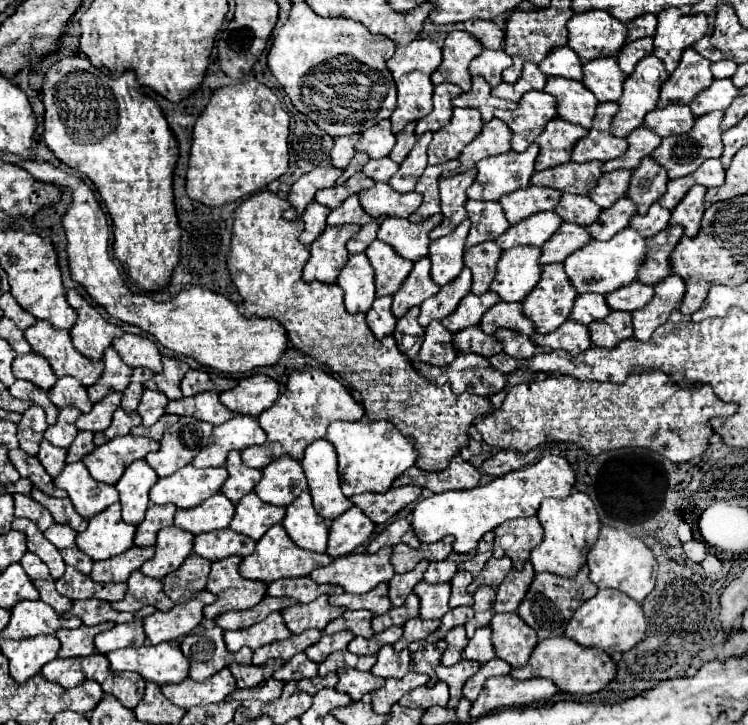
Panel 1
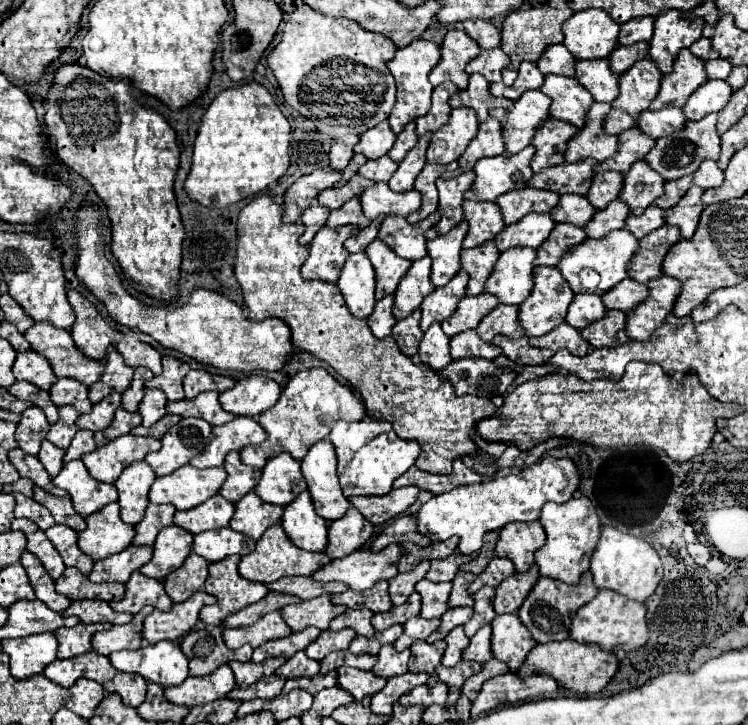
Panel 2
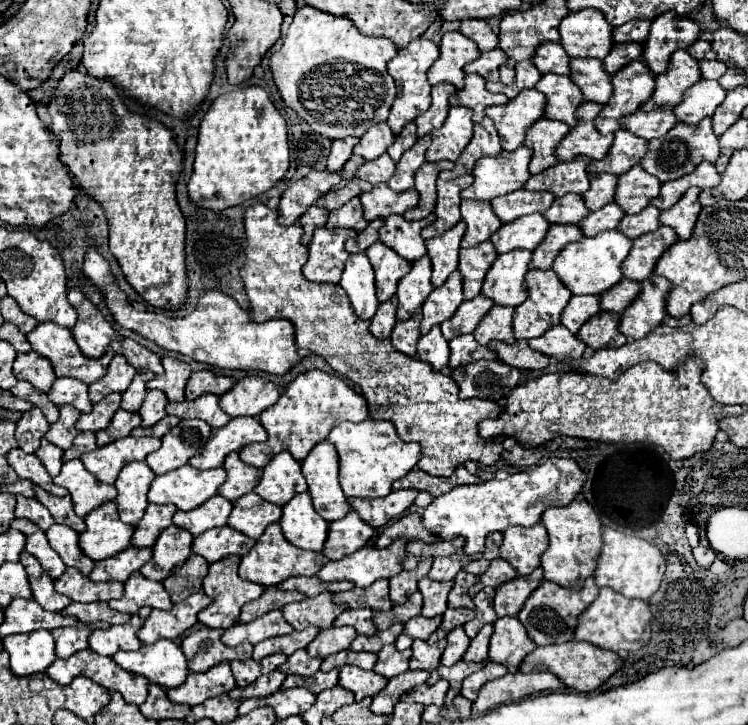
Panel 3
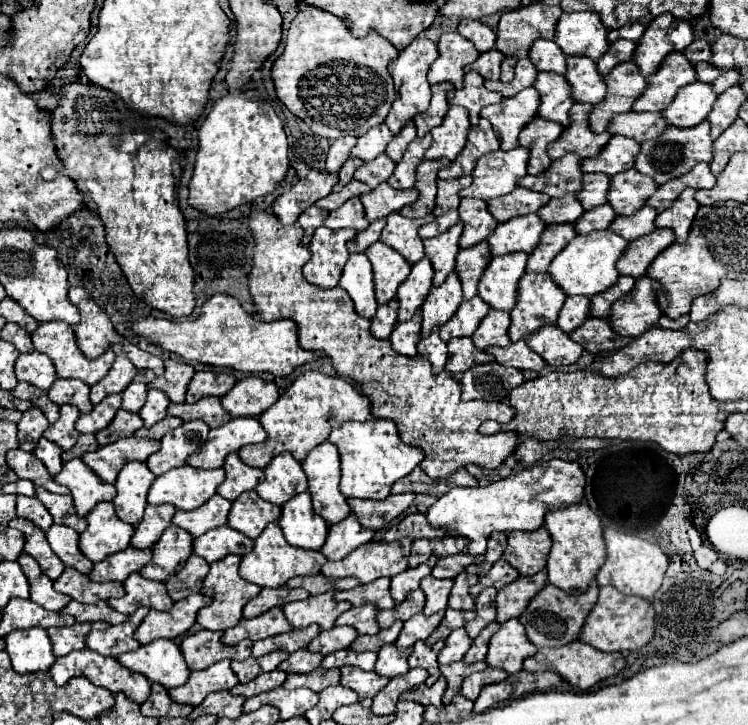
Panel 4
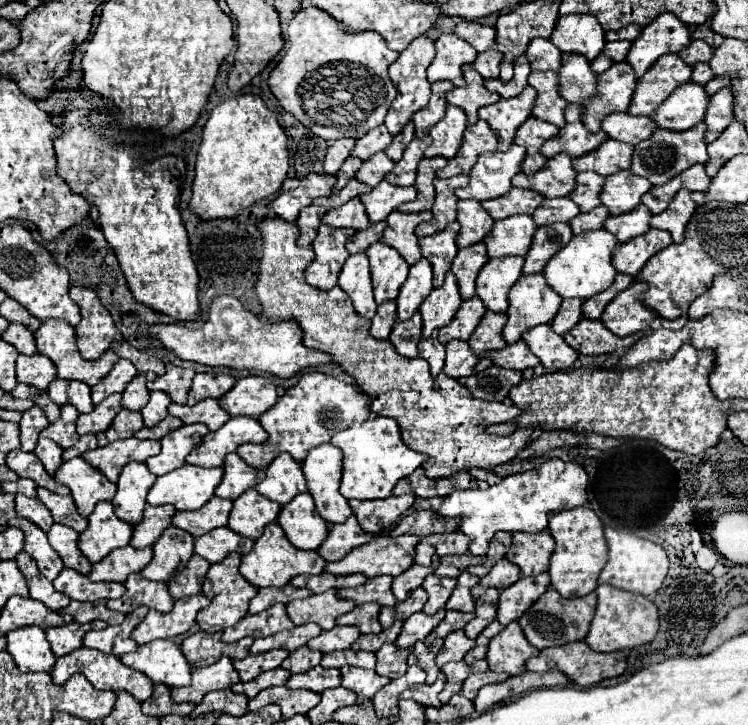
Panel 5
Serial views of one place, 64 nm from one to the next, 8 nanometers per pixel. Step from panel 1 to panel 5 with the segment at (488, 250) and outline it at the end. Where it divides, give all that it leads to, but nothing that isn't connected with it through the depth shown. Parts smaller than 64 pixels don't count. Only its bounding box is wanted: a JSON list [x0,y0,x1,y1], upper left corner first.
[452,242,488,300]

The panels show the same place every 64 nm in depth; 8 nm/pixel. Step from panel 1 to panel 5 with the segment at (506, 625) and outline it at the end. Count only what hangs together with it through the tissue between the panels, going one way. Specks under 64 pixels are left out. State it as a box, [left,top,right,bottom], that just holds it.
[488,624,538,674]

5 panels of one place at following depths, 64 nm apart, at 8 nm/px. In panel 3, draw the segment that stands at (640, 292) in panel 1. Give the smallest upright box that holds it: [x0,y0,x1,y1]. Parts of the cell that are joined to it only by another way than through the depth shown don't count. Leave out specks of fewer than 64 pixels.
[598,278,640,312]

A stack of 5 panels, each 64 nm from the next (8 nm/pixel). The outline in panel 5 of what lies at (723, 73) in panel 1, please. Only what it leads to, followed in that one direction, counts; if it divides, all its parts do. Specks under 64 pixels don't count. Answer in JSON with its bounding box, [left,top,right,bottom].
[690,62,714,84]

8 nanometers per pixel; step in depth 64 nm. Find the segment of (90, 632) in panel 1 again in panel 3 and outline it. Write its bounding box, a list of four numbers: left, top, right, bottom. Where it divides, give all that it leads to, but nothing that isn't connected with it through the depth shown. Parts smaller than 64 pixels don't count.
[52,622,108,658]

